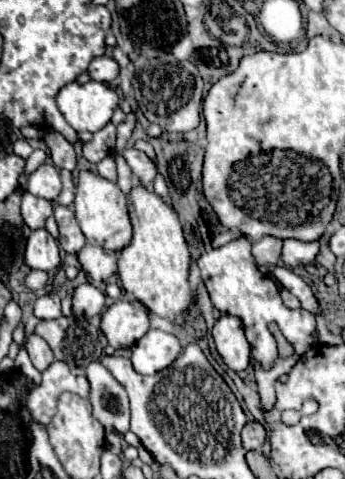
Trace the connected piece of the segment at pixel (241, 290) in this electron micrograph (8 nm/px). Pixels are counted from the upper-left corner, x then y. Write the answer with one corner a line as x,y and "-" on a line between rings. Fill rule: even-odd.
235,239
229,241
217,249
205,252
197,261
201,272
201,279
209,291
211,303
215,309
219,309
225,315
235,315
243,321
247,341
251,345
251,357
259,361
263,367
271,367
271,363
277,359
277,343
275,337
269,331
269,323
277,323
281,333
287,337
287,341
293,343
295,351
303,355
311,345
315,345
313,331
315,331
315,317
313,313
305,309
291,311
283,305
279,287
273,279
263,275
251,255
251,241
247,239

